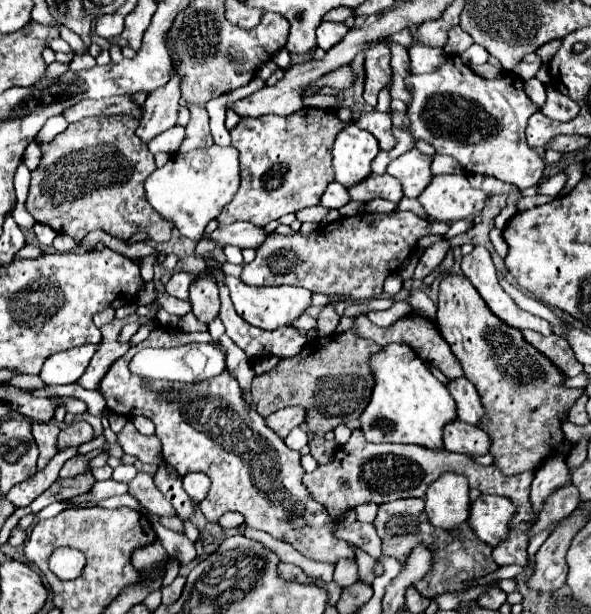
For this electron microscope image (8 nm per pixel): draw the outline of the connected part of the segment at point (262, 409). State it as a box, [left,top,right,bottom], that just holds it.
[252,332,380,464]

